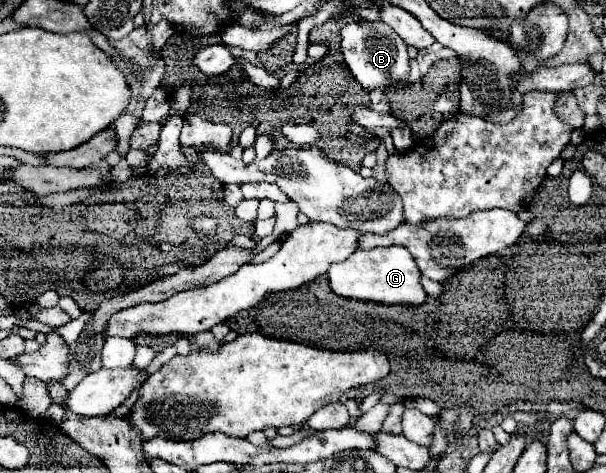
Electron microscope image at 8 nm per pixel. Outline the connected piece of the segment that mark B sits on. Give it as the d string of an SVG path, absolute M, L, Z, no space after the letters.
M347 23L341 29L341 51L353 77L363 89L385 89L389 85L405 85L409 81L409 57L405 41L385 23Z

